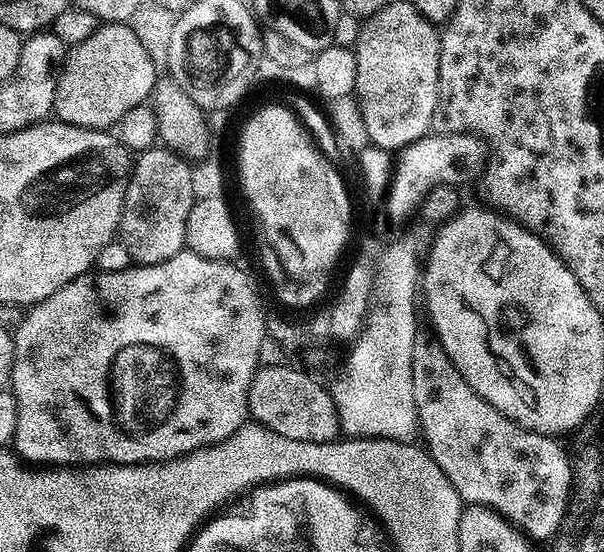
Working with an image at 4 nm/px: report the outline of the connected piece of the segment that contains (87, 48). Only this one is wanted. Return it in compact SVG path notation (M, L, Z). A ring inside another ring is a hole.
M109 26L106 30L97 29L85 43L79 44L69 54L68 62L60 75L60 84L56 94L55 118L70 127L82 127L85 131L107 132L115 128L130 113L130 109L145 106L153 98L158 74L150 54L128 27Z

